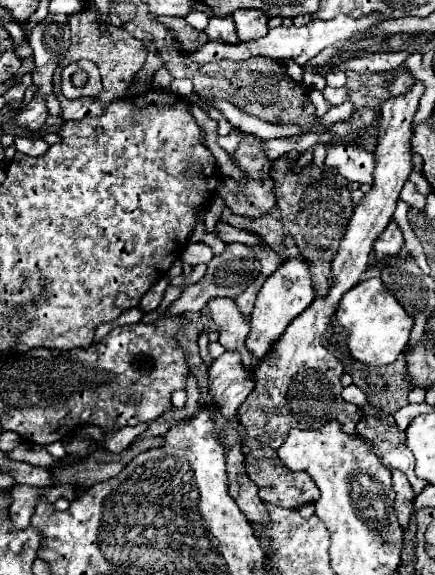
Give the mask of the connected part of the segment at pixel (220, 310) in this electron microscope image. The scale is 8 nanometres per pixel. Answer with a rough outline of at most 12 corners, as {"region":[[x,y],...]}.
{"region":[[215,297],[208,313],[226,351],[240,353],[252,369],[252,353],[244,347],[250,325],[238,313],[234,300]]}

